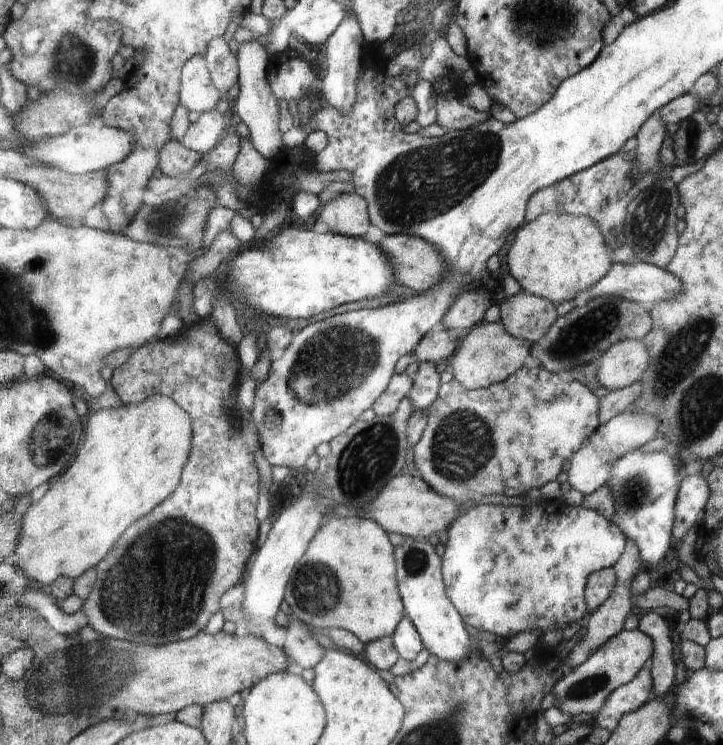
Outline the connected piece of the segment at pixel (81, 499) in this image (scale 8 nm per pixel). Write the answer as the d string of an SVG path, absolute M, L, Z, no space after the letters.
M168 395L150 396L136 406L123 404L116 408L92 410L86 438L74 464L52 482L52 490L40 502L34 502L24 516L24 536L17 555L21 568L33 585L49 589L61 577L77 579L90 569L96 569L136 520L150 514L176 492L194 445L190 414Z

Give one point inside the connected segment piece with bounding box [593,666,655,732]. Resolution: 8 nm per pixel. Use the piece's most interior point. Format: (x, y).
(627, 698)

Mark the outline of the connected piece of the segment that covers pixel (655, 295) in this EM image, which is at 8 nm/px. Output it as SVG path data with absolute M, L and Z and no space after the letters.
M616 264L612 266L611 272L603 278L602 281L596 282L588 294L591 298L596 296L620 296L630 302L638 302L644 308L651 307L655 302L678 298L684 292L683 280L672 274L671 271L653 264Z

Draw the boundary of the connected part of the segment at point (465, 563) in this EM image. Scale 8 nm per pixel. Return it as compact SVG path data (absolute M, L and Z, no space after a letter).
M562 497L558 499L545 499L538 504L526 506L481 504L480 506L470 508L470 510L466 507L464 514L461 514L458 518L460 518L460 522L456 522L456 526L454 526L453 522L443 536L443 580L447 584L447 594L455 605L456 610L463 615L464 620L468 624L471 624L479 631L488 630L488 632L502 636L503 639L510 639L510 636L514 636L514 634L532 632L532 630L542 630L542 633L546 633L548 630L564 630L570 624L578 622L580 618L584 618L584 614L586 614L586 600L584 600L586 578L593 572L613 567L619 561L619 558L623 557L627 546L626 536L620 530L618 524L604 518L600 511L590 510L582 505L570 506L565 503Z

